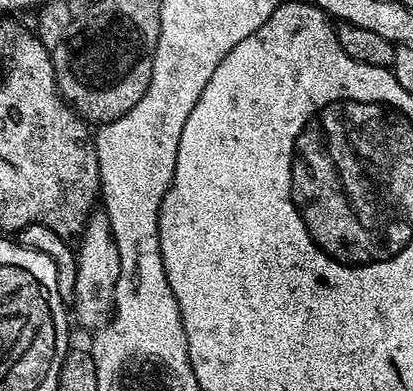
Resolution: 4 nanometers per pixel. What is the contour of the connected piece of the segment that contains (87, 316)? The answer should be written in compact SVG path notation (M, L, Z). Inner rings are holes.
M103 208L88 214L82 234L77 238L77 253L75 255L77 280L75 281L75 296L73 299L73 318L80 322L90 332L98 331L107 325L109 315L115 309L115 289L119 275L119 253L113 240L109 216Z

